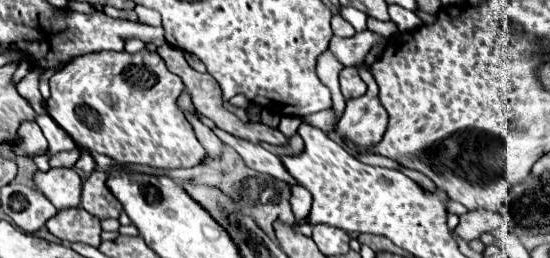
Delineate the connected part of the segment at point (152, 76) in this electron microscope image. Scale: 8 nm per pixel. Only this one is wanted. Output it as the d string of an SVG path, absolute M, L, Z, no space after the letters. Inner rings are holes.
M141 50L137 54L129 54L129 52L91 52L91 54L83 54L83 56L77 56L73 58L69 64L65 64L63 70L59 70L51 80L49 80L49 88L51 88L51 96L47 100L47 112L49 116L81 146L89 148L89 150L95 150L99 154L105 154L105 156L111 156L115 162L119 164L145 164L145 166L153 166L153 168L193 168L197 166L203 156L205 156L205 150L201 148L201 144L197 142L197 138L193 136L193 128L191 124L187 122L185 114L177 108L175 100L177 96L181 94L183 90L183 84L177 76L173 76L167 68L165 68L165 62L161 60L161 56L157 52L149 52L149 50Z

